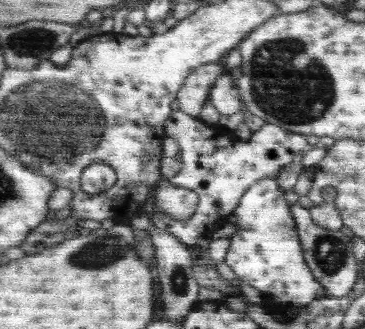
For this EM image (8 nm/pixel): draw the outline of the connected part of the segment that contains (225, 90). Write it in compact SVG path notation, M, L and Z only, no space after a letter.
M223 73L213 83L207 101L213 103L213 107L223 117L235 115L235 113L239 113L241 109L244 109L244 105L241 103L239 89L236 87L236 81L231 79L227 73Z

